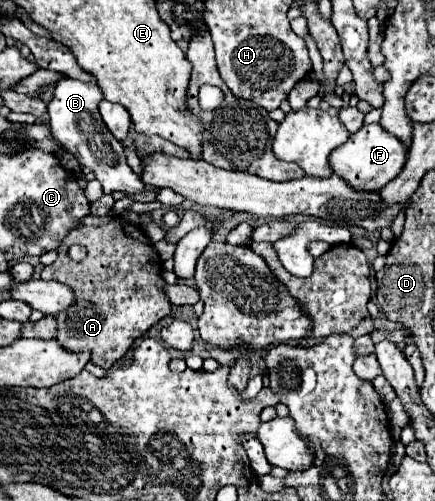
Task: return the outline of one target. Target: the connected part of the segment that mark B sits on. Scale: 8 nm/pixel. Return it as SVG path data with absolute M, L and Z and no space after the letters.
M62 79L62 83L56 85L54 97L48 103L48 115L50 115L50 133L58 143L70 151L80 165L88 167L94 177L102 183L104 193L114 193L122 191L128 195L134 195L144 189L144 183L134 175L130 165L126 163L124 147L122 143L110 133L110 129L104 125L100 113L98 113L98 103L104 99L102 91L98 85L92 83L82 83L76 79Z

